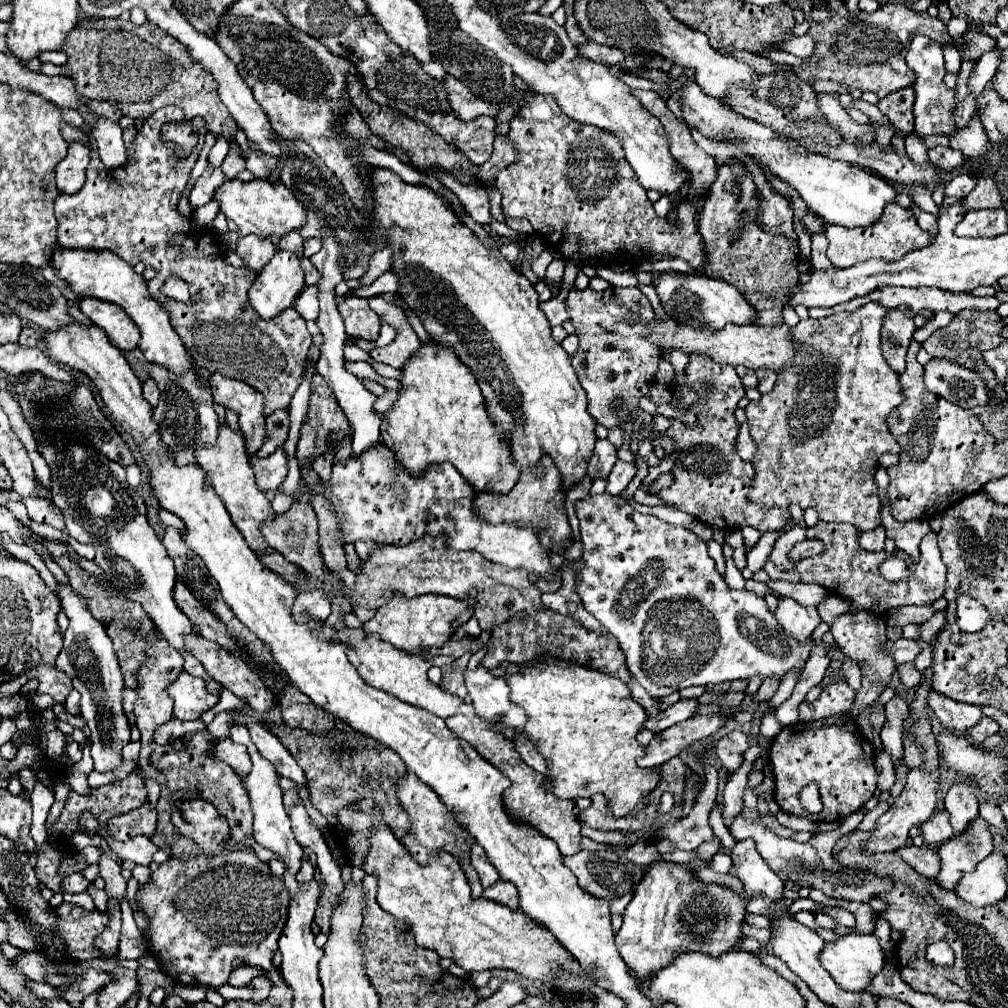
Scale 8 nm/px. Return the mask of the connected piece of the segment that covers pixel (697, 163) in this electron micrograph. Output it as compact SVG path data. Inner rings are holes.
M635 90L635 96L641 104L645 104L645 108L657 116L663 124L663 128L667 128L667 136L671 136L671 152L673 156L691 172L691 188L695 192L695 196L705 198L717 178L717 166L715 160L705 154L703 150L697 150L693 138L691 138L691 130L685 122L677 120L675 114L667 108L665 100L651 90Z

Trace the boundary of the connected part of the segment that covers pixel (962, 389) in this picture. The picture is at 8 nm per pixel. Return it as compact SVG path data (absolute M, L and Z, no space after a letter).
M933 358L923 368L925 386L937 396L943 396L945 400L951 400L963 408L989 404L985 384L973 370L967 370L947 358Z

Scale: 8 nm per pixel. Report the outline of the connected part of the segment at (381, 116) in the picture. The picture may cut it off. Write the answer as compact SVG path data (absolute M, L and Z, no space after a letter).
M349 74L347 76L347 92L351 96L351 102L359 108L359 112L363 114L363 118L367 120L369 128L383 140L387 140L387 144L395 144L399 148L403 148L407 152L407 156L411 156L411 162L415 166L439 166L443 168L445 172L453 172L453 176L463 182L463 184L481 184L481 186L489 186L489 182L497 176L497 172L501 168L505 168L507 164L515 162L517 158L517 152L515 152L515 146L511 144L511 140L507 136L497 136L495 138L495 152L491 156L491 160L485 164L485 166L471 166L469 160L465 158L459 158L459 148L445 142L439 134L435 134L431 128L427 128L425 124L421 122L415 122L411 120L409 116L389 108L389 106L383 106L383 104L377 104L373 102L369 96L367 96L367 90L363 86L363 78L361 76L355 76L355 74Z

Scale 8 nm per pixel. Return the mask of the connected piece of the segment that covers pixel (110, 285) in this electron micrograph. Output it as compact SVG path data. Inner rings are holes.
M57 244L51 250L49 264L53 266L55 274L61 280L65 280L77 296L81 296L81 298L95 296L99 300L121 306L125 310L125 314L137 324L137 328L141 332L139 350L143 352L143 356L149 362L157 362L167 368L173 368L175 374L187 372L187 368L195 370L195 364L189 358L187 350L183 348L181 338L175 334L175 330L169 324L169 316L167 316L165 308L159 302L151 300L151 296L147 292L147 282L143 280L143 276L135 274L133 266L129 266L123 258L119 258L117 254L107 252L107 250L77 250L77 248L63 248Z

